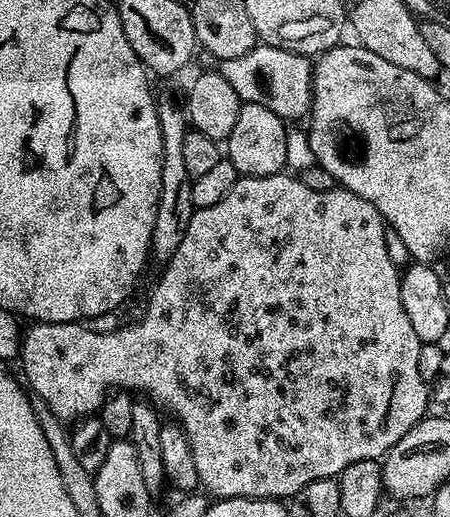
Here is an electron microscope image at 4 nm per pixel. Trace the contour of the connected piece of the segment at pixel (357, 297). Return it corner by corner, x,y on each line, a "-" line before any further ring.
286,172
259,178
242,176
224,200
208,208
195,209
192,220
188,220
188,232
184,232
184,240
180,248
176,248
176,256
165,263
163,270
166,271
159,276
158,287
146,306
146,315
139,322
123,330
93,330
90,327
93,325
82,322
34,322
27,325
30,327
25,327
20,351
21,377
33,397
44,400
44,404
48,404
50,411
62,423
74,424
87,416
97,415
111,392
139,390
142,393
139,395
149,399
159,411
167,410
170,413
167,415
181,426
188,436
188,444
192,444
201,489
218,500
288,500
300,492
304,484
312,484
312,480
337,478
344,468
348,468
348,464
356,464
356,460
385,459
400,436
427,417
432,393
424,376
420,376
420,348
423,342
416,336
408,315
404,313
404,300
400,300
400,268
392,264
388,256
388,227
372,203
356,196
351,190
317,190
298,178
301,177

